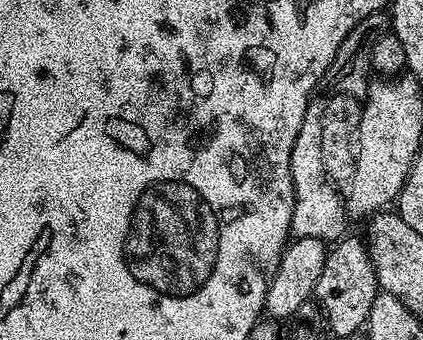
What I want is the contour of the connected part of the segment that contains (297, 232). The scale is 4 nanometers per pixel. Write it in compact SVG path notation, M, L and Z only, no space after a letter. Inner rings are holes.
M307 106L307 113L301 122L299 137L291 155L291 177L295 191L291 236L298 239L317 238L324 242L338 242L343 239L348 231L349 217L345 200L337 198L335 193L330 192L328 185L323 180L320 169L320 155L317 154L319 143L314 138L314 128L319 125L318 114L319 108L317 106Z

